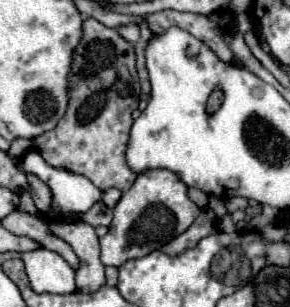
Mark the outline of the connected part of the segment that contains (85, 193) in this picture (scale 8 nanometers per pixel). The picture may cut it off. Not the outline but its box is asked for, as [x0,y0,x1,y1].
[19,150,103,212]

